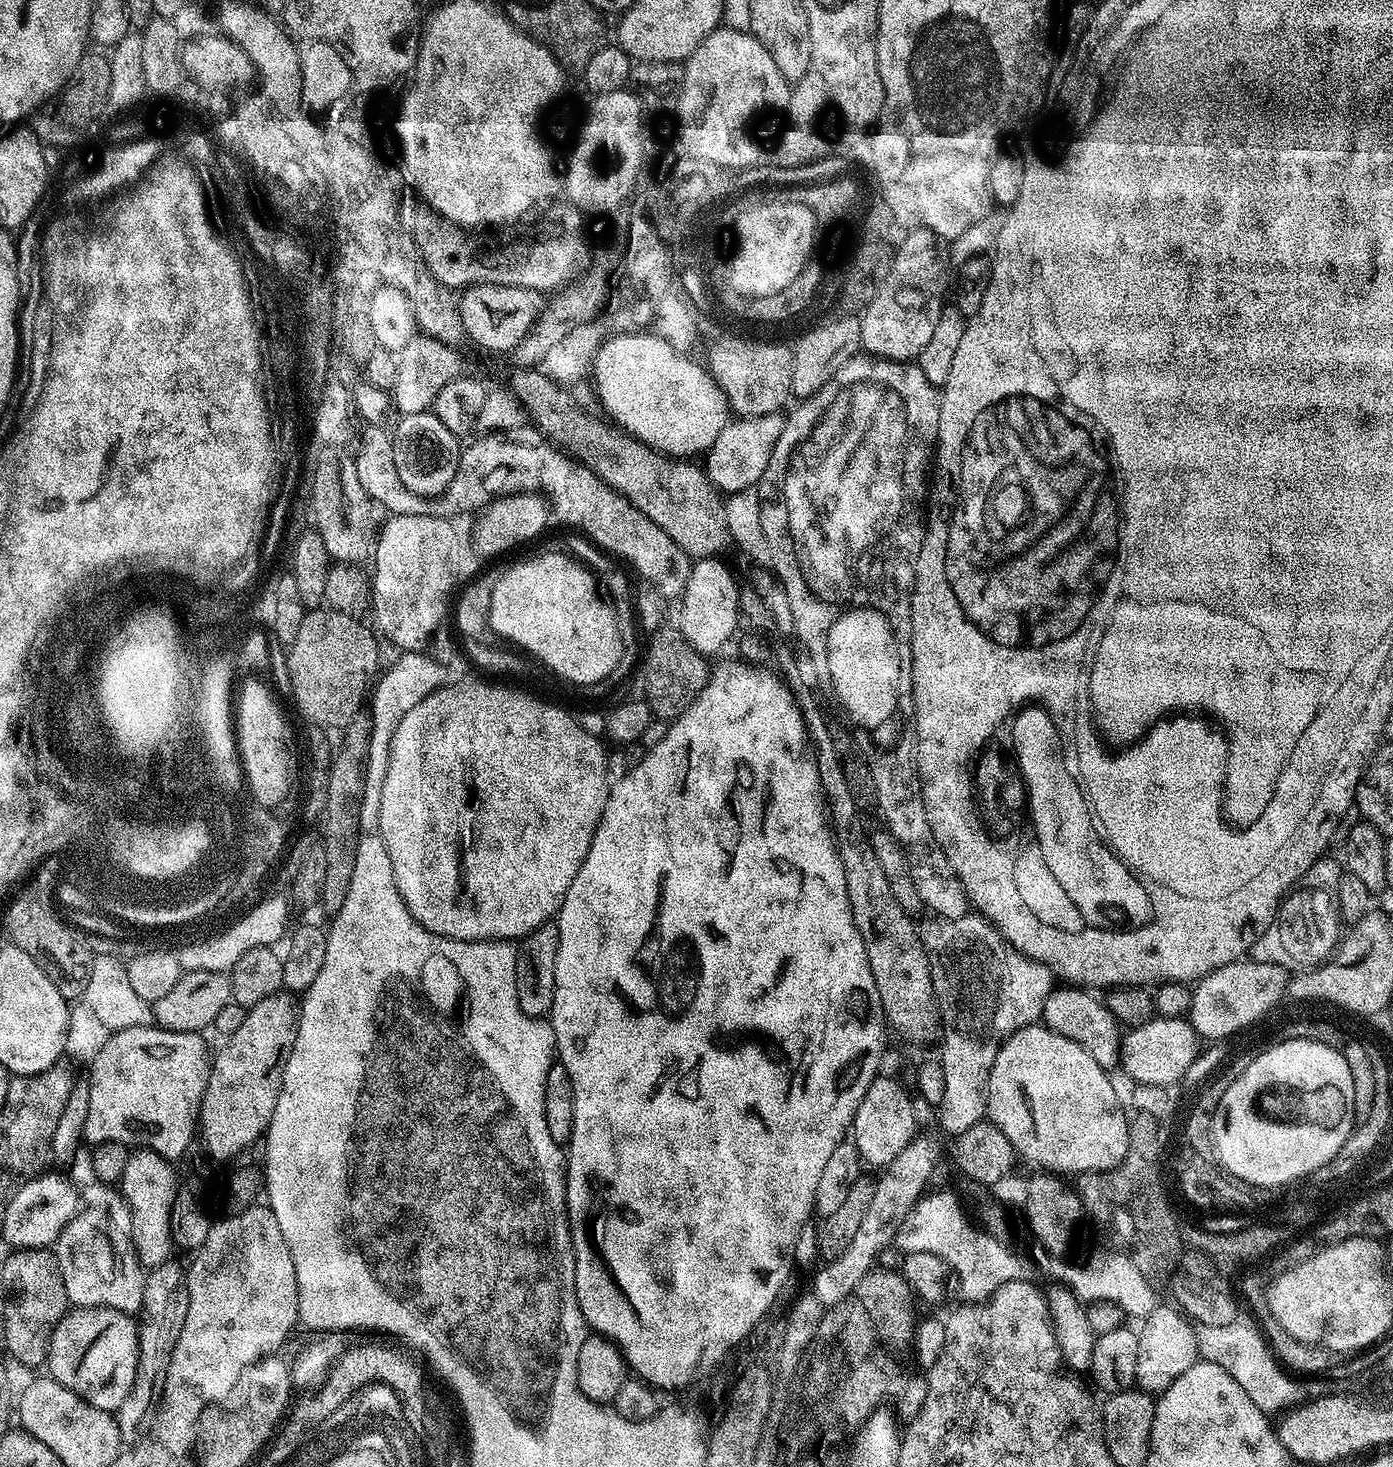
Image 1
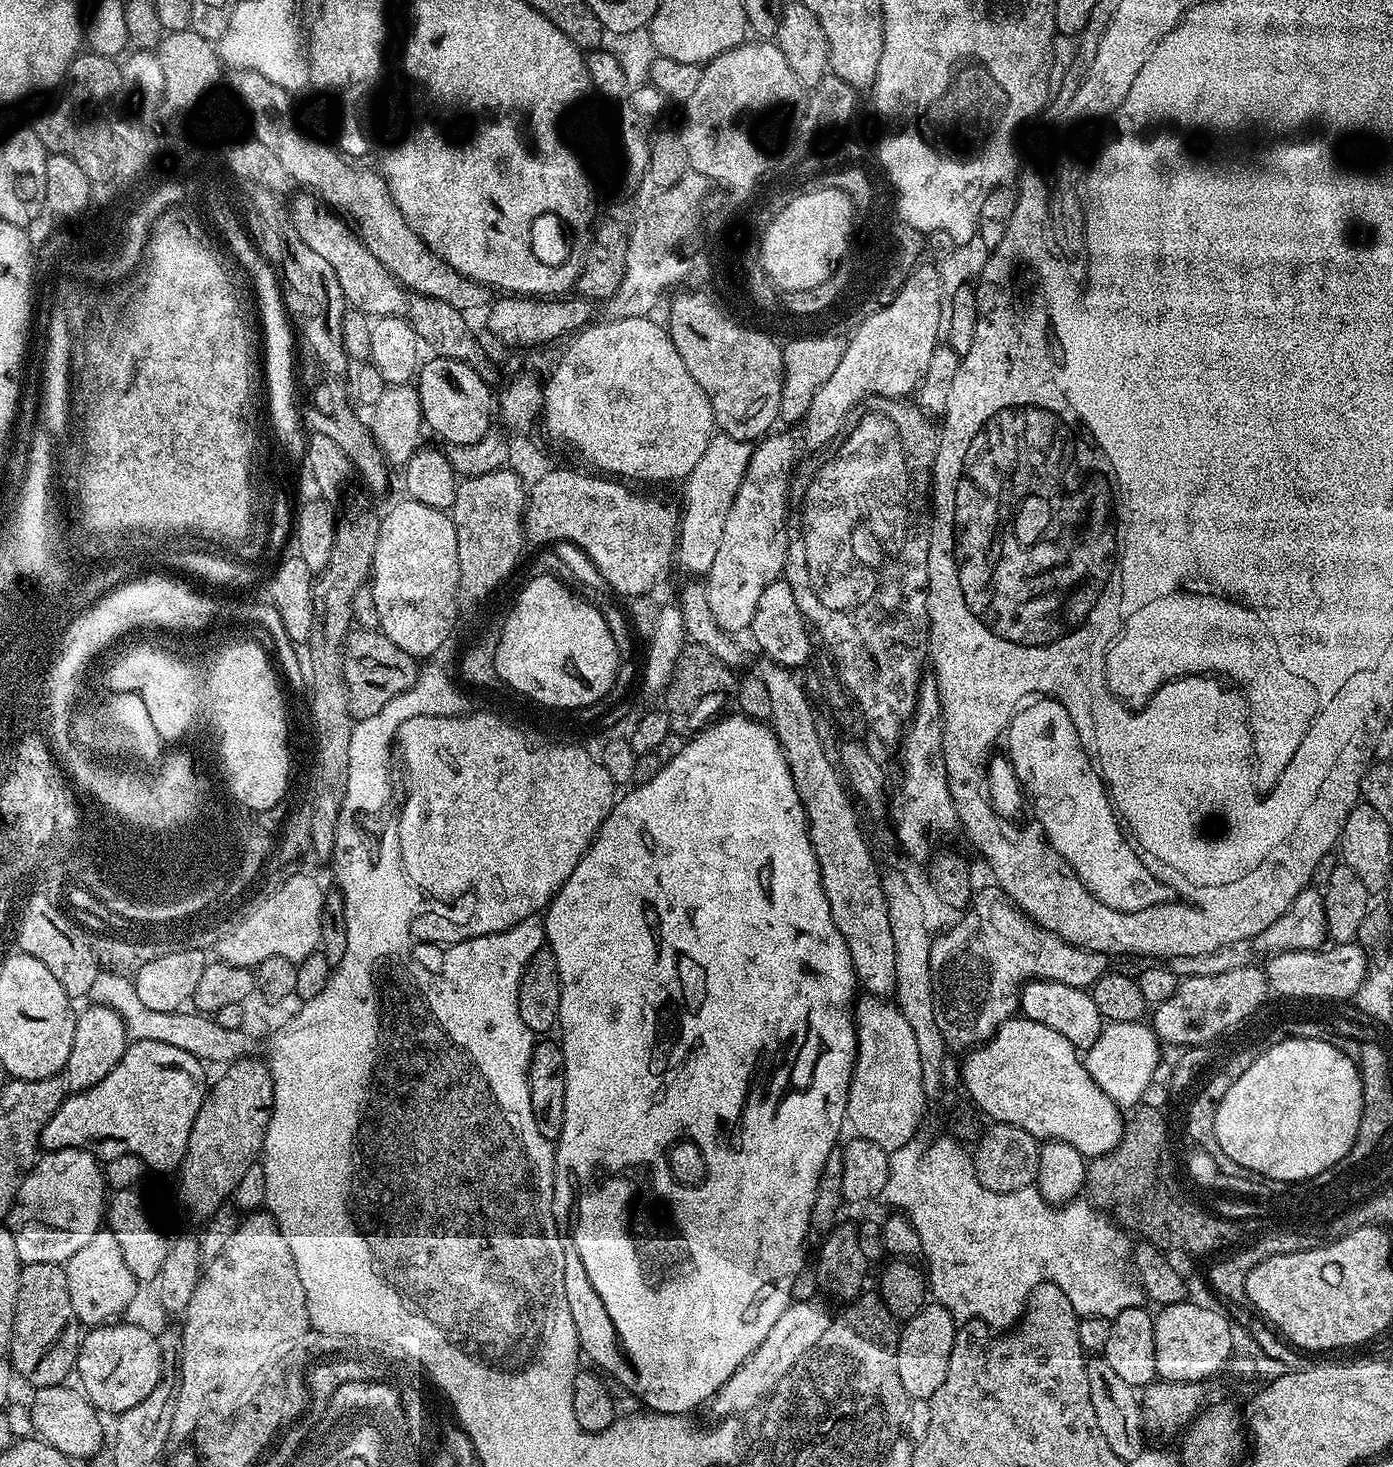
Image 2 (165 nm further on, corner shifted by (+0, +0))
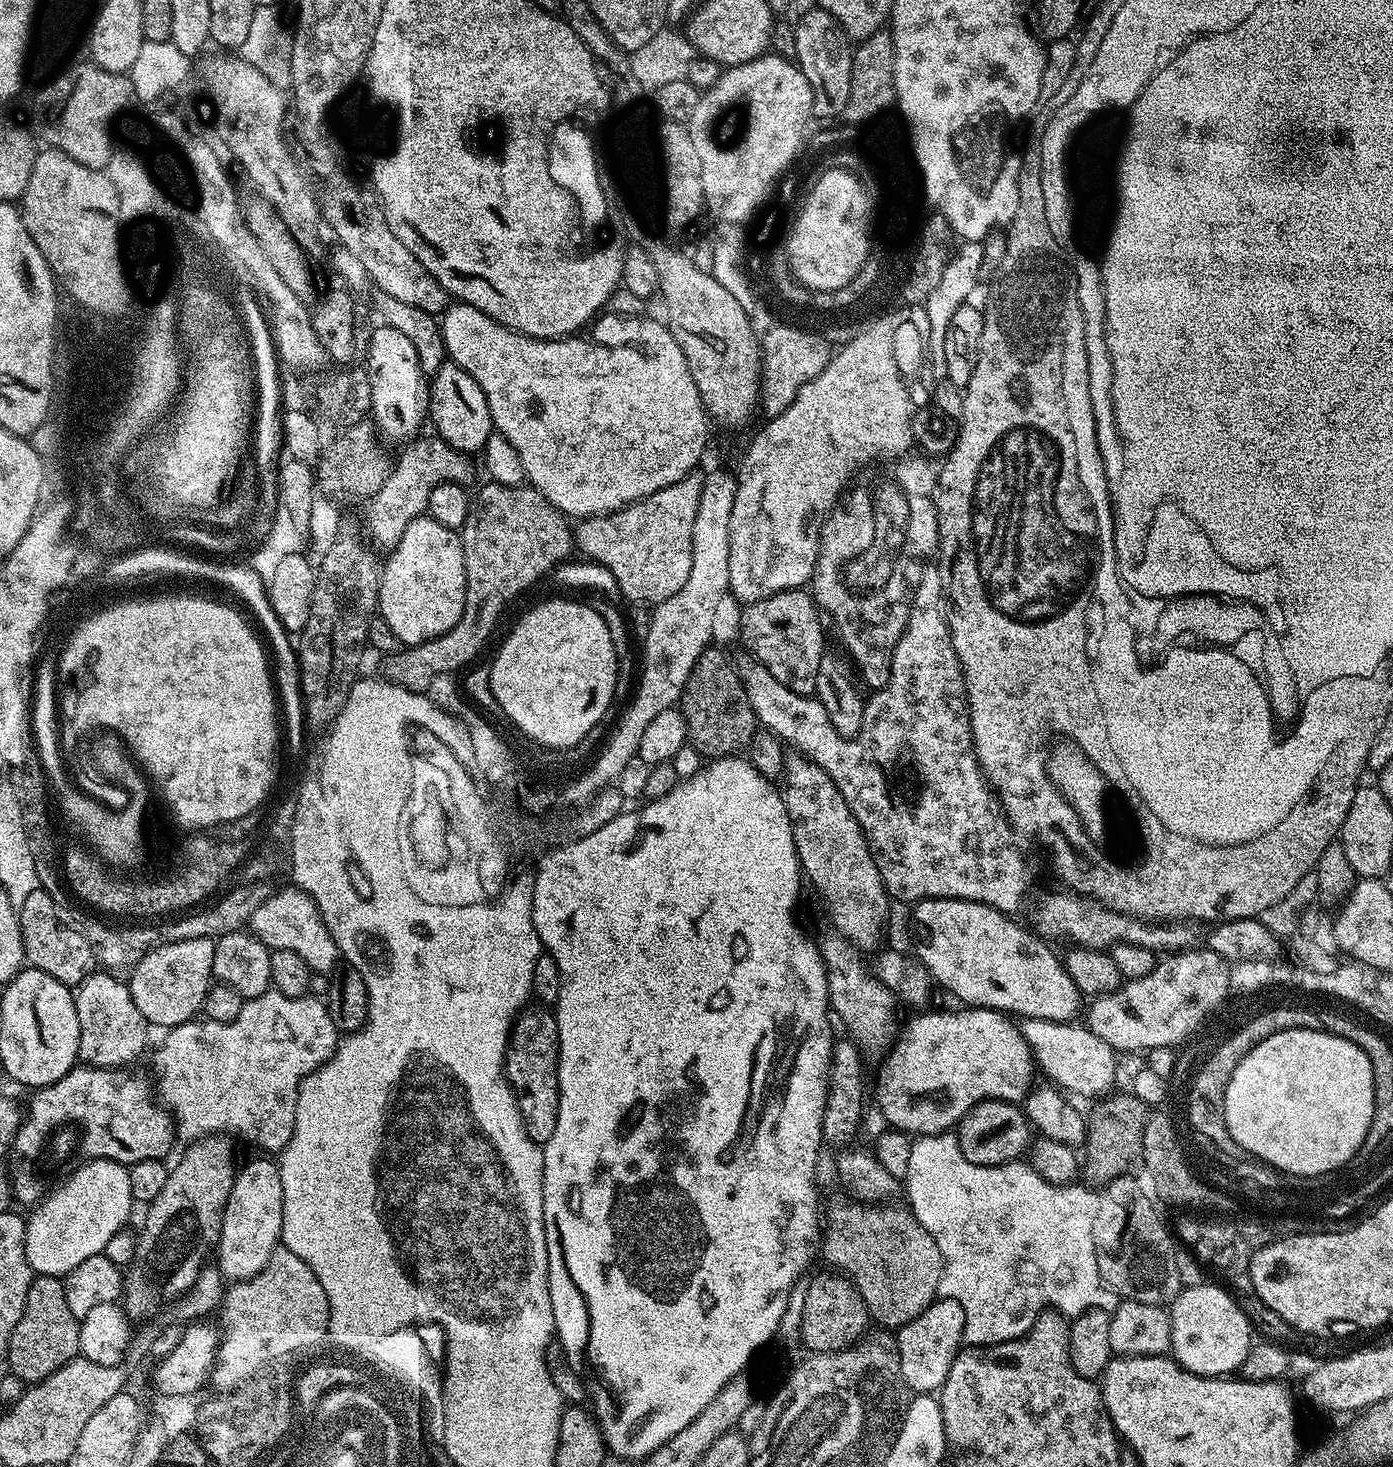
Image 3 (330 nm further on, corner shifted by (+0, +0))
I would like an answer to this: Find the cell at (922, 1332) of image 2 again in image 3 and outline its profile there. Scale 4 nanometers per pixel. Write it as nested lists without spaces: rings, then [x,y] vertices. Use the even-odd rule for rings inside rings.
[[[937,1298],[918,1314],[918,1318],[914,1318],[914,1322],[899,1328],[895,1337],[905,1389],[916,1394],[939,1393],[946,1382],[946,1374],[950,1374],[954,1358],[962,1350],[965,1326],[966,1314],[962,1306],[956,1300]]]

